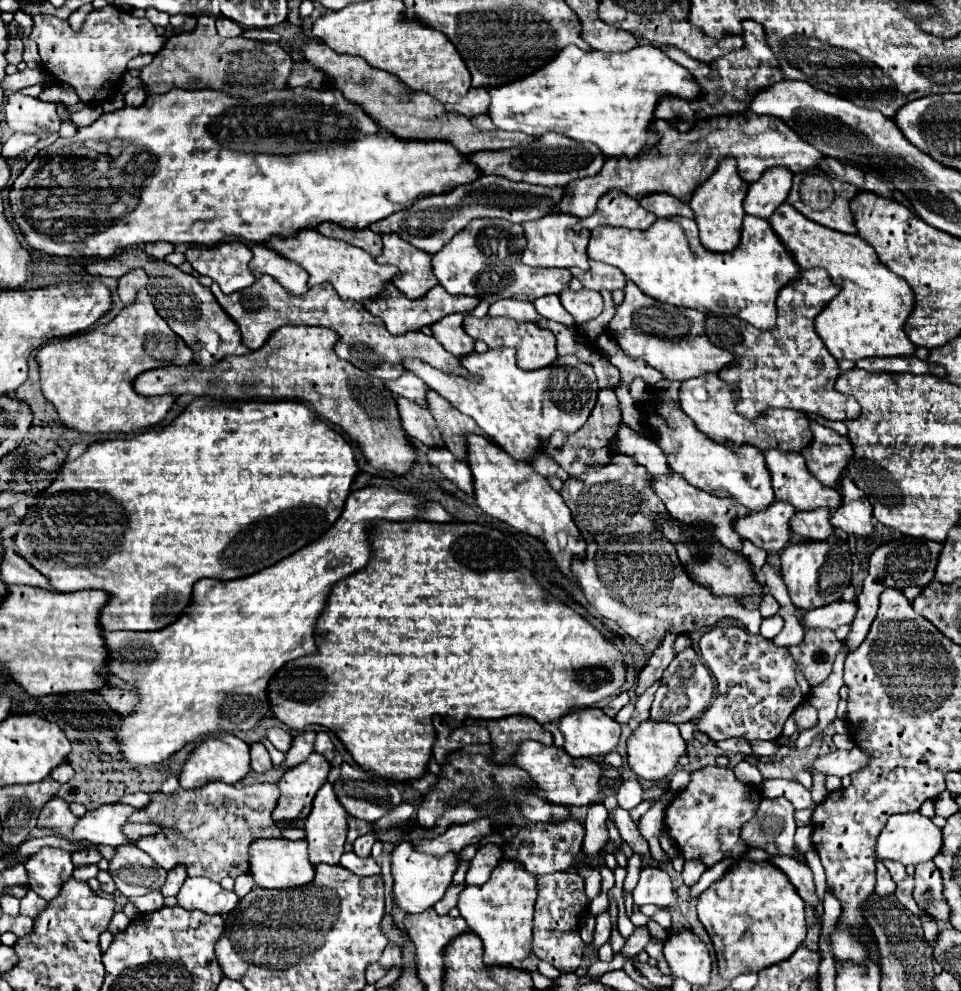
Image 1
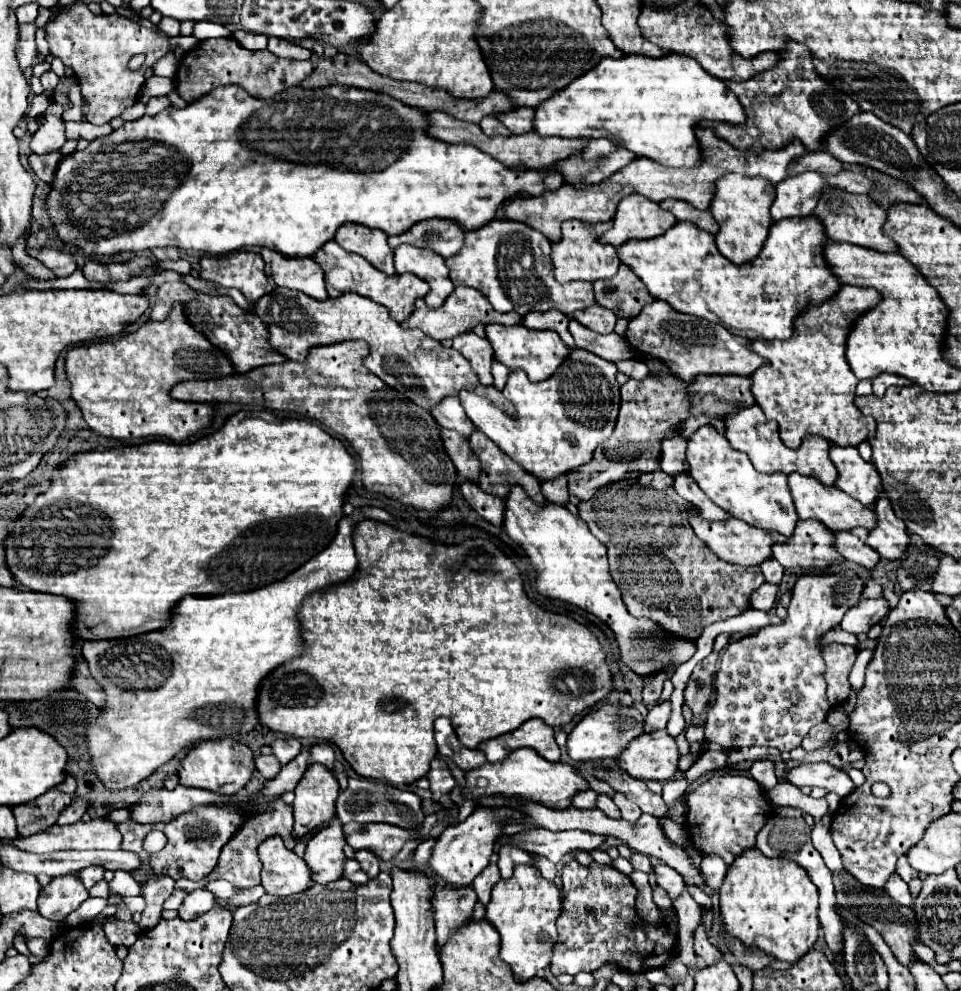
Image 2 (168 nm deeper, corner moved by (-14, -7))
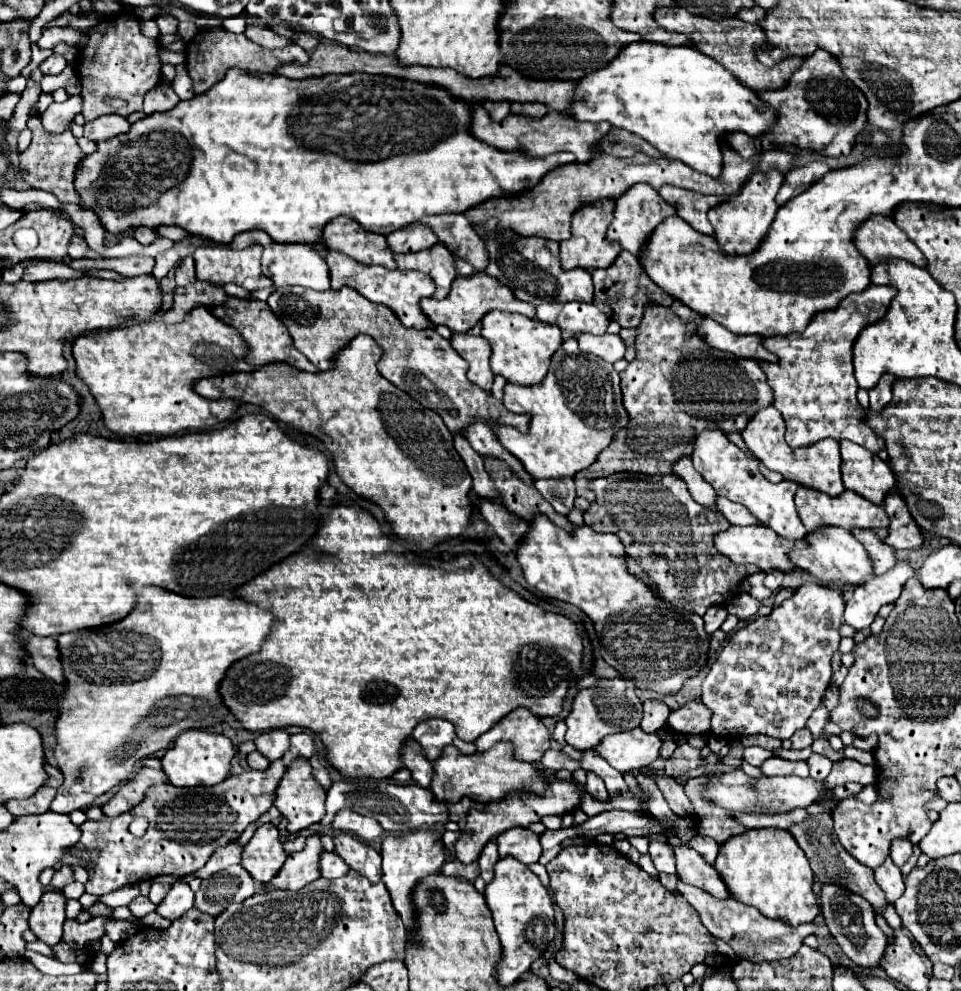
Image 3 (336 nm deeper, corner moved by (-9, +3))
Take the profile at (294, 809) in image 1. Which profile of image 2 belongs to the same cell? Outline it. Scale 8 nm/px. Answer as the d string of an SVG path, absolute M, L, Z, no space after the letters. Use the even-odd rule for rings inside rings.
M310 764L298 786L294 788L294 830L296 840L308 836L336 814L336 798L340 794L338 780L324 764Z

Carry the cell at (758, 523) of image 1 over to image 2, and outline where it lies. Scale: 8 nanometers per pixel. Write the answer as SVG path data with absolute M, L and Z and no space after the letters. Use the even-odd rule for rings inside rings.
M798 520L788 542L774 544L772 554L784 568L798 570L798 572L824 572L830 564L838 564L844 560L834 550L834 534L828 528L822 528L822 524L818 524L818 520Z

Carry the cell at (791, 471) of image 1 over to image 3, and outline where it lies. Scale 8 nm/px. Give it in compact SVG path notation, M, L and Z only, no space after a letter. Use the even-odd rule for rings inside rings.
M797 490L795 494L795 504L797 504L797 512L799 518L803 520L807 532L815 532L823 526L841 526L845 530L855 530L855 528L887 528L889 526L889 516L883 510L883 506L877 506L869 500L865 500L863 496L855 494L855 492L845 492L839 494L837 498L829 498L827 494L817 494L815 490Z

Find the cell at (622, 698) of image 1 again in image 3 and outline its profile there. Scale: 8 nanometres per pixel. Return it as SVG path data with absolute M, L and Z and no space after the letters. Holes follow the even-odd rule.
M663 476L663 480L607 480L607 492L599 494L597 502L591 504L589 512L585 512L585 524L595 532L619 536L629 554L629 572L645 578L645 582L649 582L657 594L669 602L677 602L677 608L687 608L697 614L705 614L705 610L713 604L729 604L737 596L741 580L757 572L757 566L737 566L717 552L713 536L727 530L731 524L719 512L697 504L679 476Z

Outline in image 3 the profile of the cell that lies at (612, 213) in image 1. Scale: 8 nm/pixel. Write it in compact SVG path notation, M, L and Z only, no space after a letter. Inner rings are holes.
M637 184L631 186L621 198L617 198L617 206L615 206L615 218L607 228L607 238L613 242L619 242L623 246L623 250L639 256L649 240L649 236L653 234L655 226L659 222L663 222L667 216L675 216L677 212L673 210L673 206L669 206L659 194L657 190L653 190L651 186L645 184Z

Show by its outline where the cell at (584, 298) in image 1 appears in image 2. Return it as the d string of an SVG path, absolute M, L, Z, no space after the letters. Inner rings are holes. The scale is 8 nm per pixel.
M598 304L574 312L572 318L578 320L580 324L584 324L586 328L590 328L594 332L600 332L600 334L612 332L614 330L614 324L616 324L616 314L610 312L608 308L598 306Z

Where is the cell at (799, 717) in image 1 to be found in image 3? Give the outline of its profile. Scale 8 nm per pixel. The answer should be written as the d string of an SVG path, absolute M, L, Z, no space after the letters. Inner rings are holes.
M805 728L797 730L797 732L791 736L793 748L807 748L807 746L811 746L811 742L813 742L813 738L809 736L809 730L805 730Z

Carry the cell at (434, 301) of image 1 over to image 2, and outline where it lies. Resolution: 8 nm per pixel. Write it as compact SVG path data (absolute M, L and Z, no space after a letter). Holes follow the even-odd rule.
M454 288L454 292L446 298L446 302L440 308L428 308L424 304L424 300L416 300L414 312L408 316L408 320L400 322L402 328L418 328L422 330L426 336L434 338L434 340L446 340L446 338L454 338L466 330L472 330L476 324L490 324L490 322L502 322L502 324L518 324L520 316L514 314L500 314L494 312L494 308L490 308L490 302L484 296L478 296L478 292L474 292L474 288Z

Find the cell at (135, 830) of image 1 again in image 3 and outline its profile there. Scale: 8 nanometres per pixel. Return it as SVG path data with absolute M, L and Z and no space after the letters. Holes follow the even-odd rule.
M275 760L263 772L249 770L239 776L227 776L217 786L201 790L155 784L133 810L115 818L85 820L79 826L83 832L81 840L77 846L71 846L73 856L93 864L93 868L87 870L89 882L85 882L85 892L101 896L123 886L151 880L159 874L187 876L197 872L217 848L235 842L251 822L273 806L273 794L283 774L283 762ZM135 816L149 820L149 830L143 838L135 838L129 832L129 824Z

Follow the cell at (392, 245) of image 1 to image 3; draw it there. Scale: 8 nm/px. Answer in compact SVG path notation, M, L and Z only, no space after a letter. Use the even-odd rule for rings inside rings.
M435 244L427 250L415 252L415 254L395 254L395 262L397 262L399 270L419 270L419 272L429 274L437 286L435 298L439 298L439 300L449 294L451 282L457 278L455 258L441 244Z

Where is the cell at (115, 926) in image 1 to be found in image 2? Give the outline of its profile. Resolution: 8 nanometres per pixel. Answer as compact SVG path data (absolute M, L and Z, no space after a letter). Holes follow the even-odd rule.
M112 920L108 924L104 924L104 932L106 938L110 940L110 944L114 946L132 946L138 936L140 936L140 926L136 922L120 922L120 920Z

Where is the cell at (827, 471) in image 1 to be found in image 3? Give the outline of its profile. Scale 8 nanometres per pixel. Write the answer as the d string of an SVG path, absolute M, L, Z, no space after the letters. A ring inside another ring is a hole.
M841 440L841 458L843 458L843 484L847 490L853 490L867 498L873 504L883 504L891 488L895 488L895 472L887 462L867 448Z

